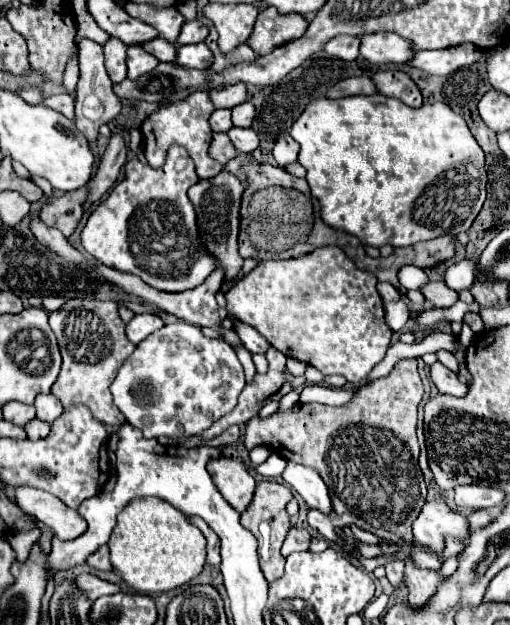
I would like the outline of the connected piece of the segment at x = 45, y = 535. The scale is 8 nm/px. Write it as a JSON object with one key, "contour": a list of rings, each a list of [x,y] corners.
{"contour":[[[31,517],[31,521],[35,523],[35,527],[37,527],[37,529],[41,529],[41,537],[39,537],[39,547],[41,547],[41,551],[45,551],[45,555],[49,555],[53,533],[51,533],[47,527],[41,527],[41,523],[37,523],[37,519],[33,519],[33,517]]]}

